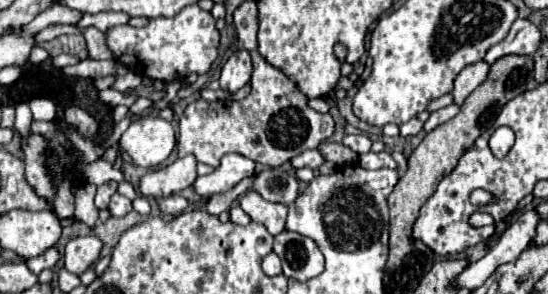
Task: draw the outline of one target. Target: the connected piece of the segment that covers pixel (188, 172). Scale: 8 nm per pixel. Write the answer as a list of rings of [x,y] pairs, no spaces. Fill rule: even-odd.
[[[186,155],[184,159],[176,159],[168,167],[146,173],[138,183],[138,191],[144,197],[152,195],[156,199],[162,199],[182,189],[188,189],[194,183],[194,179],[196,179],[196,159],[192,155]]]

